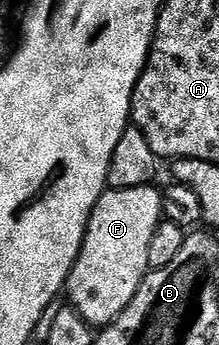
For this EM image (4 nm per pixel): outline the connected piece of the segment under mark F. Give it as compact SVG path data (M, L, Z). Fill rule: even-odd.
M155 184L129 189L105 188L90 215L80 254L70 271L66 286L66 297L68 293L69 299L72 300L69 301L71 308L76 309L88 325L103 327L114 323L114 319L118 319L118 315L122 315L122 311L130 307L130 299L134 299L138 287L150 272L150 239L154 239L154 231L159 227L164 212L164 198L161 190L156 188Z

